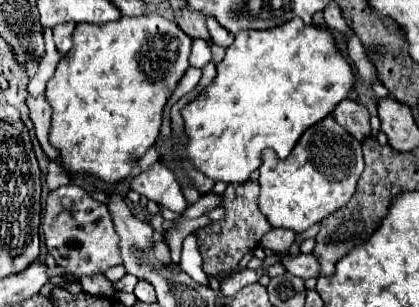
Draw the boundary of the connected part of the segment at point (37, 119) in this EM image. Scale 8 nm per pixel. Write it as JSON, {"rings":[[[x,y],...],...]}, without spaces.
{"rings":[[[29,96],[27,106],[29,106],[29,118],[35,126],[35,134],[37,134],[37,140],[41,144],[43,152],[47,154],[49,160],[57,160],[59,154],[55,152],[55,148],[47,140],[47,134],[49,134],[49,128],[51,128],[51,108],[49,108],[47,100],[43,96],[39,96],[39,98]]]}

